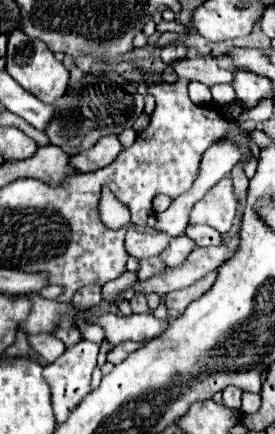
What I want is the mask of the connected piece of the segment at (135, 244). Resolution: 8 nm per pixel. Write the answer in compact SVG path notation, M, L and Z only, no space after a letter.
M129 226L125 246L127 246L131 256L141 260L141 258L161 254L169 246L171 238L173 236L169 236L157 228L141 228L141 226L133 228L133 226Z

